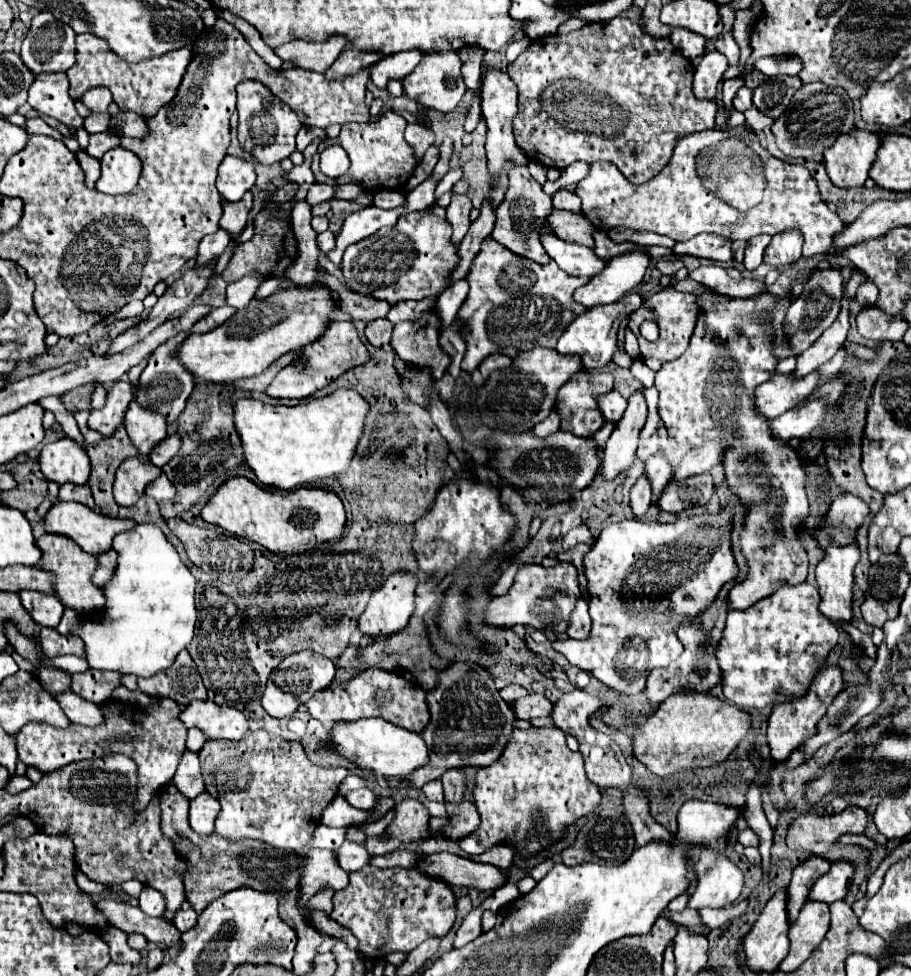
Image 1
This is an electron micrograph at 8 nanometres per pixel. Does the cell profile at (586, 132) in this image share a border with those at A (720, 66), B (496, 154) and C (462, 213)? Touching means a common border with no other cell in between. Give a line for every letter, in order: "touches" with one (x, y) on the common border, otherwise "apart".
A: touches (692, 90)
B: touches (516, 114)
C: apart

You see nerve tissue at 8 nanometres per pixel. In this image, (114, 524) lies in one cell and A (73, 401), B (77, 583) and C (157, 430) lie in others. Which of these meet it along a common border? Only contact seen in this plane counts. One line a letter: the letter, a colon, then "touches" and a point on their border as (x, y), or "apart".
A: apart
B: touches (74, 542)
C: apart

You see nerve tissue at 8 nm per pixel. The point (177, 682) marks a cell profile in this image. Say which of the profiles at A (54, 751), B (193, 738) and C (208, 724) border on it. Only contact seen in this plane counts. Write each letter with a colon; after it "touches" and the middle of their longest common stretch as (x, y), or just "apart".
A: touches (169, 697)
B: apart
C: touches (195, 699)

